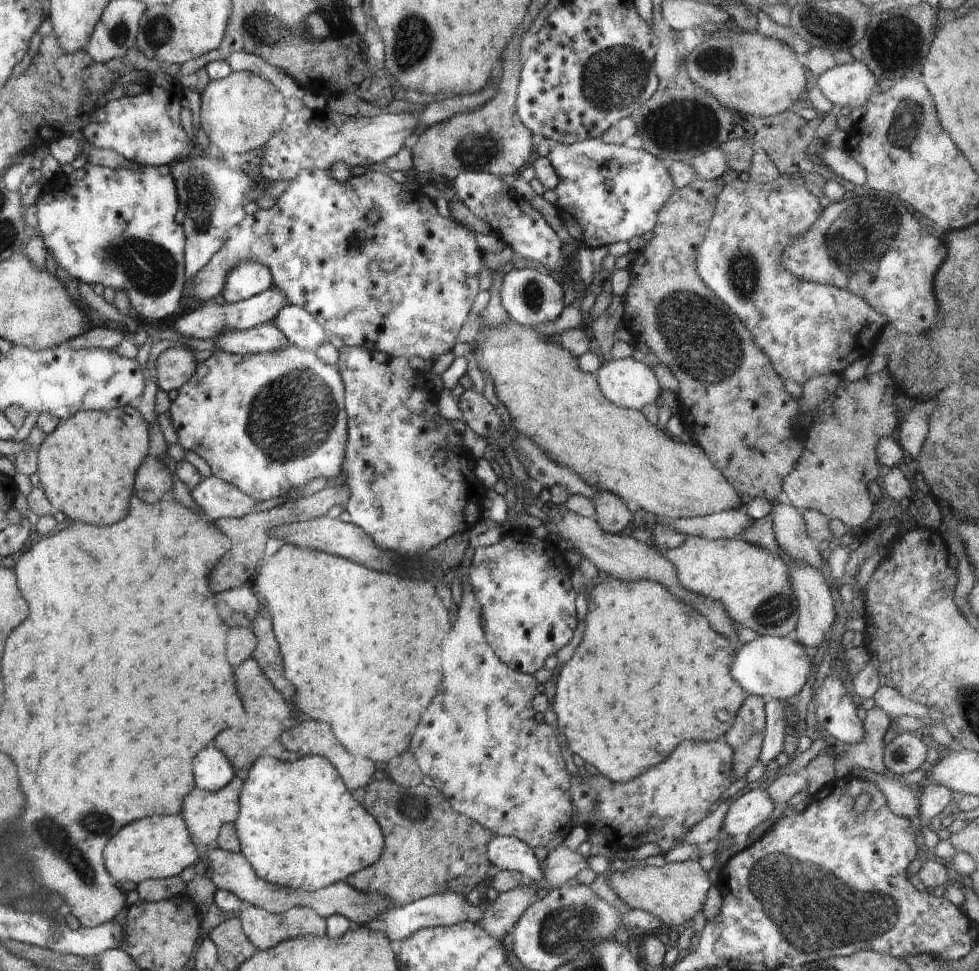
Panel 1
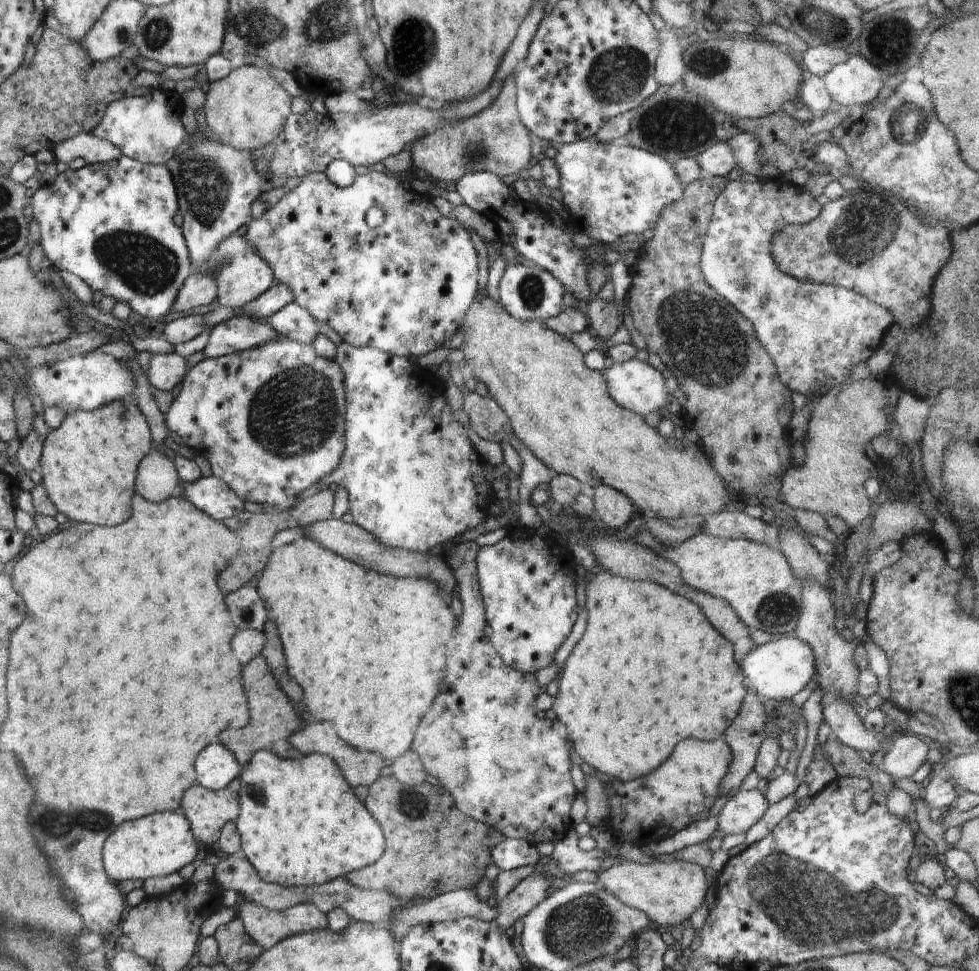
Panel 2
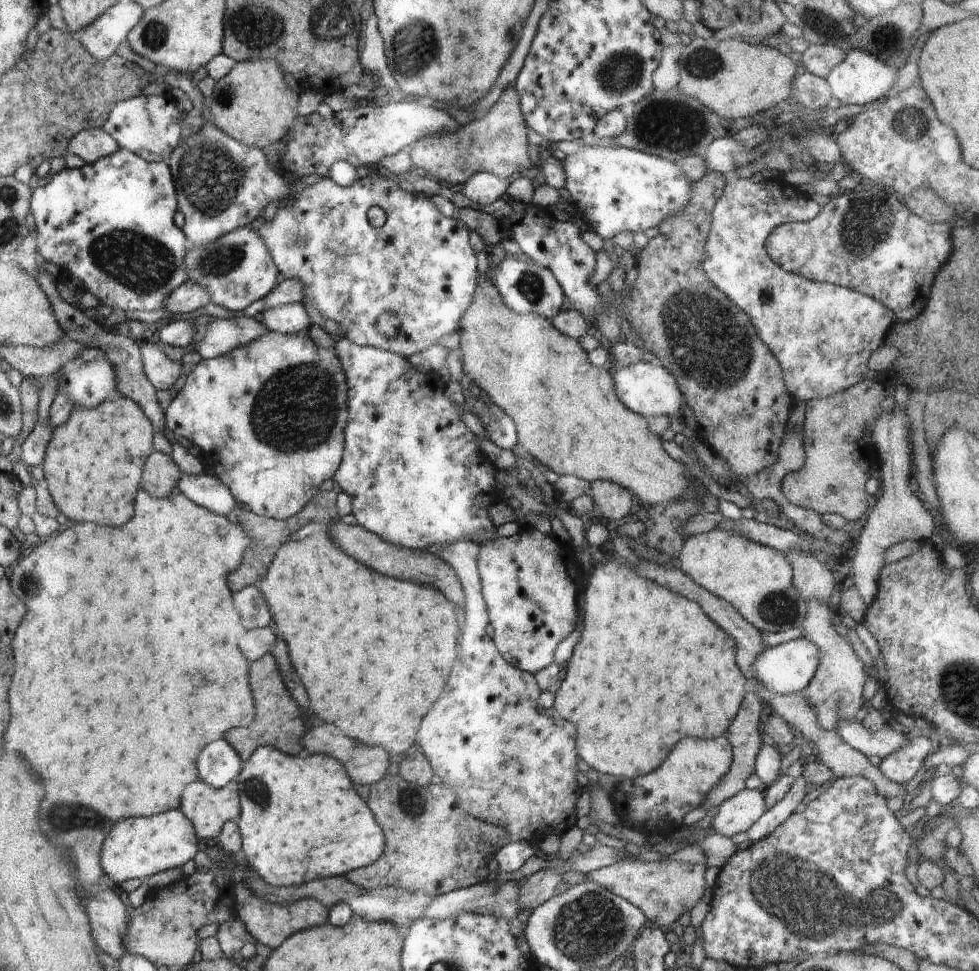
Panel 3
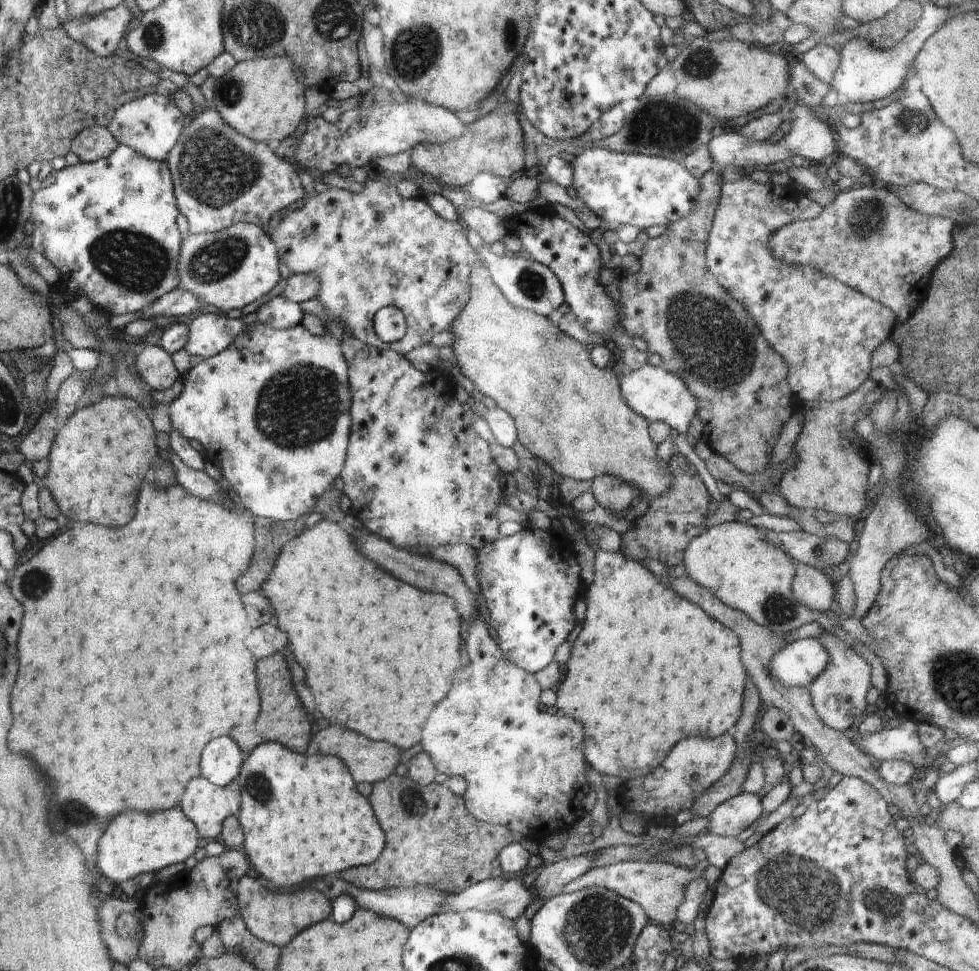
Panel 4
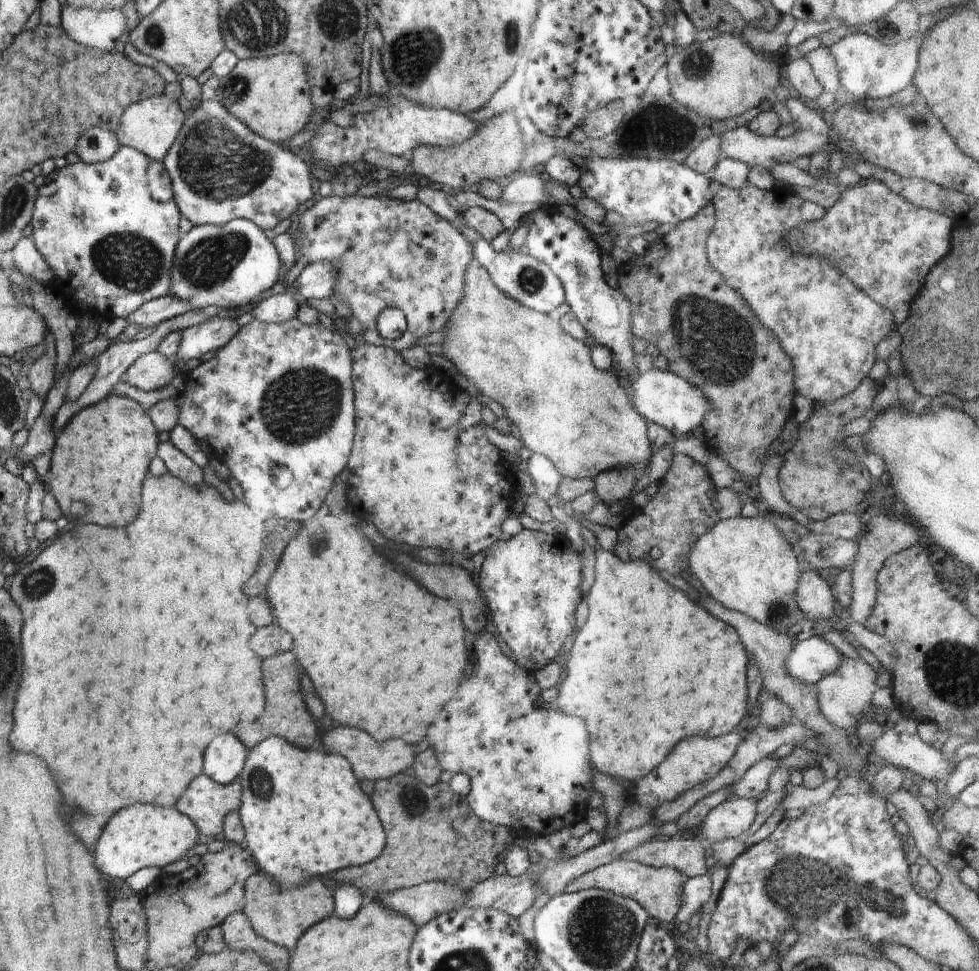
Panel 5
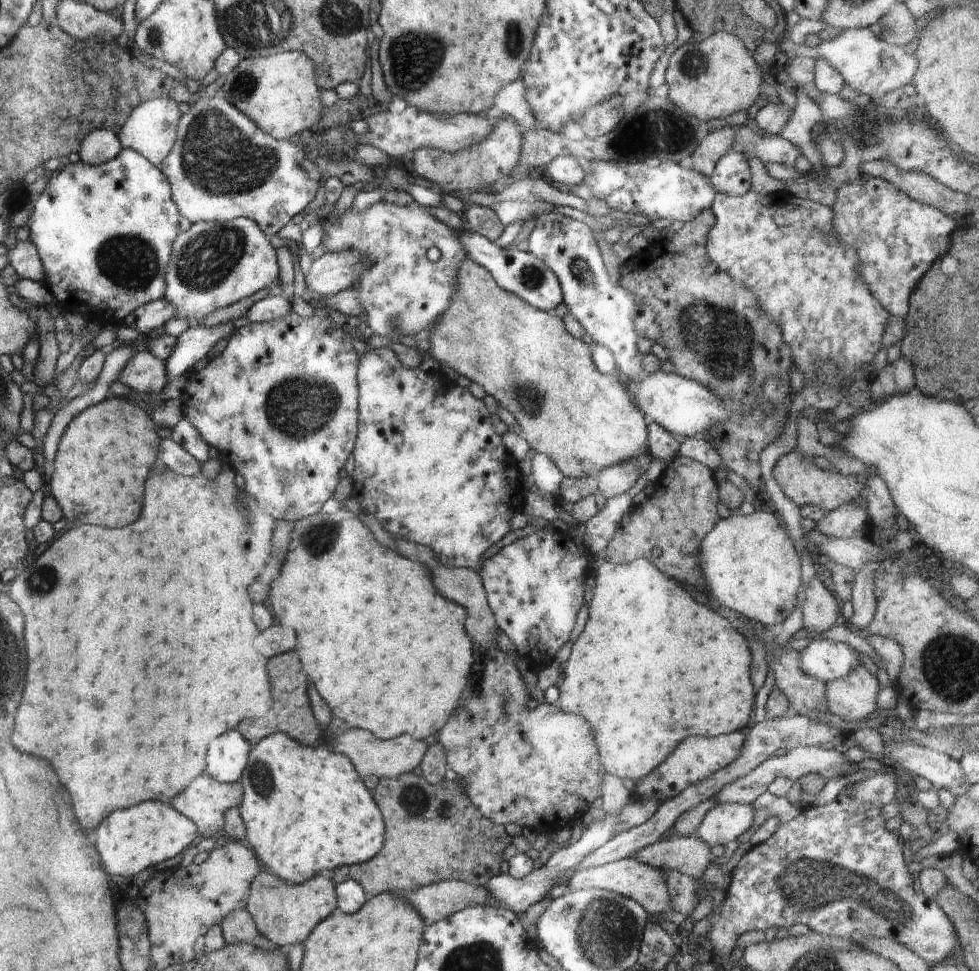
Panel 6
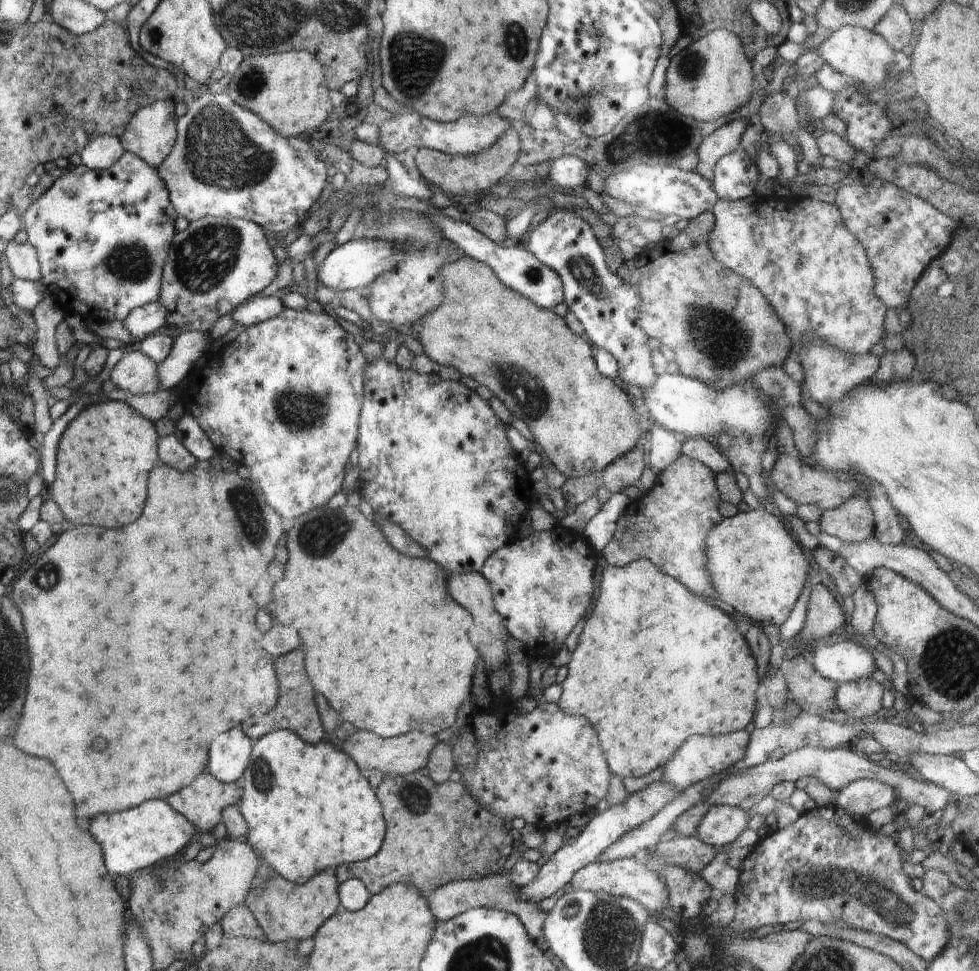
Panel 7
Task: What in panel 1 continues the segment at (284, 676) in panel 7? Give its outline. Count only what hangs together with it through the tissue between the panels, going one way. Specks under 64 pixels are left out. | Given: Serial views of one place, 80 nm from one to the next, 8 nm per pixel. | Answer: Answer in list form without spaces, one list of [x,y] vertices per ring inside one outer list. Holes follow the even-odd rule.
[[[248,658],[238,666],[238,686],[242,686],[242,698],[246,698],[244,726],[226,730],[226,734],[222,734],[218,742],[214,742],[218,750],[226,750],[226,756],[238,767],[241,774],[247,773],[254,761],[261,756],[271,756],[288,762],[296,760],[298,752],[285,745],[282,738],[288,724],[286,718],[290,716],[290,706],[284,702],[280,692],[276,692],[276,688],[264,676],[254,658]]]

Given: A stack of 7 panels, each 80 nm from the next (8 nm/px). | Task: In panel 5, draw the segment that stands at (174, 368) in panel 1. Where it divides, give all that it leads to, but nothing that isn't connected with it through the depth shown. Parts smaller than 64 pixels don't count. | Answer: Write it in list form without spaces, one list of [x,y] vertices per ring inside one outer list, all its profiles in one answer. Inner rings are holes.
[[[157,350],[143,354],[125,372],[123,380],[144,392],[158,390],[176,376],[171,359],[164,358]]]

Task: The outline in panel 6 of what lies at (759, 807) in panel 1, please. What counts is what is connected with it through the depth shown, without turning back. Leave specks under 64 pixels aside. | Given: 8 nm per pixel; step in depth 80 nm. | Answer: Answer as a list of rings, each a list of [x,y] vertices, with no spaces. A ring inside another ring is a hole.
[[[716,803],[698,825],[696,836],[710,847],[726,846],[753,826],[754,817],[752,805]]]

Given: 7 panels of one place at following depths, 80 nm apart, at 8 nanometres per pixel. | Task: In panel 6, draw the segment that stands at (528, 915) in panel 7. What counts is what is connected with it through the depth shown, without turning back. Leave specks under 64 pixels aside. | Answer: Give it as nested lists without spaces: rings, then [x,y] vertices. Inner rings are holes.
[[[459,880],[421,886],[414,892],[404,894],[404,898],[422,915],[426,925],[438,922],[466,907],[502,907],[491,897],[484,885],[473,885]]]

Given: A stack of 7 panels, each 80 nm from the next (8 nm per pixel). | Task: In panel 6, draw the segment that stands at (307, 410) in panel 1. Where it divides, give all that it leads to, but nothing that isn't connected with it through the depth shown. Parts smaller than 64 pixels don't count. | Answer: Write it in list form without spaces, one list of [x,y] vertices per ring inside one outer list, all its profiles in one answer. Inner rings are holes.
[[[290,311],[285,317],[275,321],[261,323],[248,321],[235,330],[225,350],[219,356],[210,359],[208,365],[202,370],[192,370],[186,375],[186,385],[180,396],[183,402],[184,418],[192,426],[197,427],[209,446],[214,446],[218,452],[228,455],[232,469],[245,478],[247,492],[251,494],[255,501],[258,501],[264,513],[273,516],[276,521],[282,519],[283,521],[296,522],[320,513],[324,502],[333,496],[334,491],[342,482],[344,464],[346,464],[348,456],[353,453],[359,425],[359,390],[357,383],[359,355],[354,350],[352,338],[353,336],[338,327],[329,316],[321,318],[312,315],[308,318],[302,318],[294,311]]]

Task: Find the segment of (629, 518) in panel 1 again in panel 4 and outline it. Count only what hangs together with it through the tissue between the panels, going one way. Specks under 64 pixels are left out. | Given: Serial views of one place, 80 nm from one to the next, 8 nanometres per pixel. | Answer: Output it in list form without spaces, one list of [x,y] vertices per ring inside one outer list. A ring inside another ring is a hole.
[[[600,475],[593,478],[591,487],[597,504],[609,508],[613,514],[632,510],[634,491],[630,483],[614,475]]]

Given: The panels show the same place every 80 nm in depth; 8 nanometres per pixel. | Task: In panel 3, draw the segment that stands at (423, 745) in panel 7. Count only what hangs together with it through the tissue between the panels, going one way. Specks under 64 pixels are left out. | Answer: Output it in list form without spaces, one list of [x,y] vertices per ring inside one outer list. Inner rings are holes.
[[[320,724],[312,730],[308,730],[303,734],[304,754],[308,752],[324,752],[328,756],[334,756],[336,760],[340,760],[347,770],[348,776],[353,784],[374,784],[378,782],[384,775],[388,764],[388,754],[386,750],[382,750],[380,746],[364,746],[358,740],[352,740],[348,736],[344,736],[334,724]]]

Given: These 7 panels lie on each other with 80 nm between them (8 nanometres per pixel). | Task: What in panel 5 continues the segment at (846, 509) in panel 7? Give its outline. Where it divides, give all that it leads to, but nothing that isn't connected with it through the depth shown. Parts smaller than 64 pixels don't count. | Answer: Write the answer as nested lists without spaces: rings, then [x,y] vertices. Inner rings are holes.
[[[848,510],[830,515],[823,521],[812,521],[807,528],[814,535],[836,535],[843,539],[860,540],[864,518],[857,515],[857,510]]]

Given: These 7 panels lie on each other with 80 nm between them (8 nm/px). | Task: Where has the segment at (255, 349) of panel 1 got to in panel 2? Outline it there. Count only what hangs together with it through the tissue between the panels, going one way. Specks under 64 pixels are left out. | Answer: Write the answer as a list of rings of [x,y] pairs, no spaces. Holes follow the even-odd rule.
[[[237,316],[213,324],[210,338],[203,352],[208,358],[216,358],[264,345],[278,337],[266,320],[254,320]]]

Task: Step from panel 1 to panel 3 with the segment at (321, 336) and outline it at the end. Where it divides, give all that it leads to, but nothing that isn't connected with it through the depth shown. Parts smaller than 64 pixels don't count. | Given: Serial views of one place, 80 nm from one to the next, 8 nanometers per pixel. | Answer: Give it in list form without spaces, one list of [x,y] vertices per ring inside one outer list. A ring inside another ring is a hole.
[[[302,302],[268,307],[260,312],[258,319],[268,331],[282,334],[303,333],[312,325]]]

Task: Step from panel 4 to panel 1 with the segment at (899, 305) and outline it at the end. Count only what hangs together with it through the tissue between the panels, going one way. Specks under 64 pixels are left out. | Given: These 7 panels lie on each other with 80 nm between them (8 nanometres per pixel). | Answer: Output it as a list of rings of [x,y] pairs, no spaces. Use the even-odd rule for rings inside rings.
[[[850,194],[823,209],[818,220],[805,233],[791,238],[785,246],[786,258],[782,251],[782,266],[800,280],[842,286],[850,292],[854,290],[856,296],[882,313],[888,323],[903,333],[916,336],[933,332],[941,326],[941,314],[938,314],[933,293],[933,278],[946,260],[947,246],[943,237],[930,234],[918,222],[919,215],[894,195]]]

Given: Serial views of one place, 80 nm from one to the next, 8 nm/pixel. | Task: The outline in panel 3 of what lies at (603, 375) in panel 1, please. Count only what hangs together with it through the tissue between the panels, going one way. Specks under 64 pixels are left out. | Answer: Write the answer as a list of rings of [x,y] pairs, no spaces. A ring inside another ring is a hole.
[[[638,361],[627,367],[616,367],[612,371],[616,394],[626,408],[630,408],[642,416],[648,416],[648,420],[653,417],[668,417],[684,419],[682,408],[685,405],[680,387],[677,385],[674,375],[662,365],[653,362]]]

